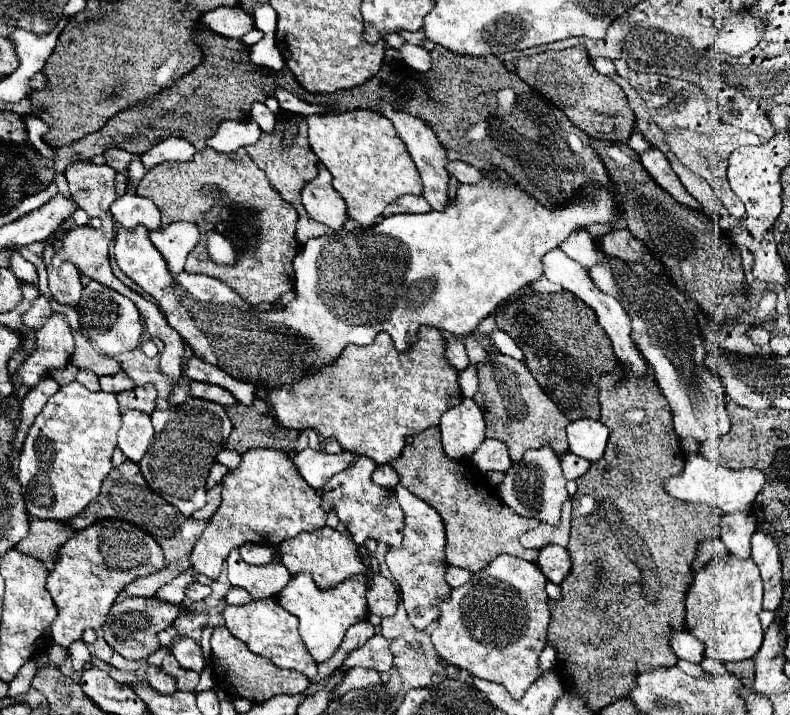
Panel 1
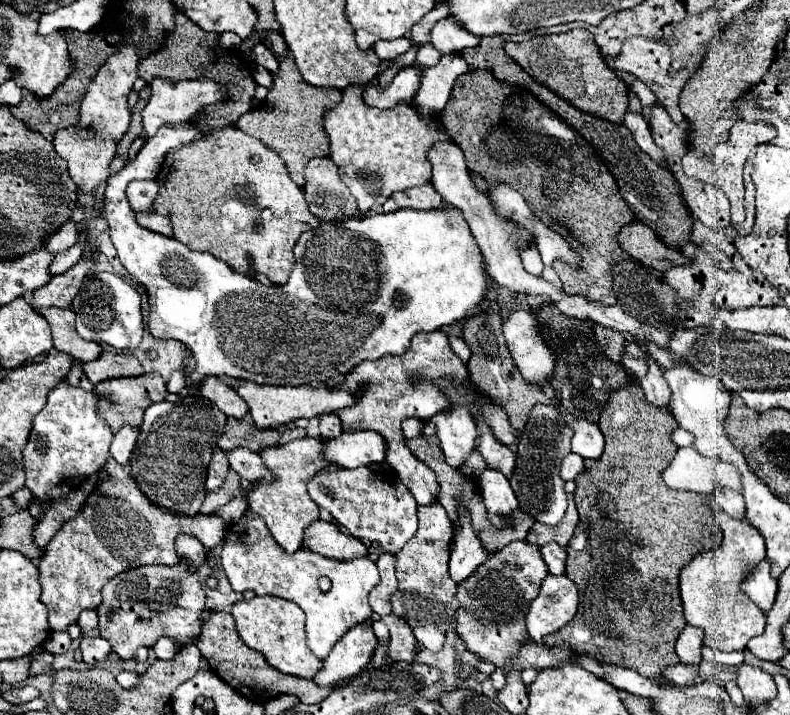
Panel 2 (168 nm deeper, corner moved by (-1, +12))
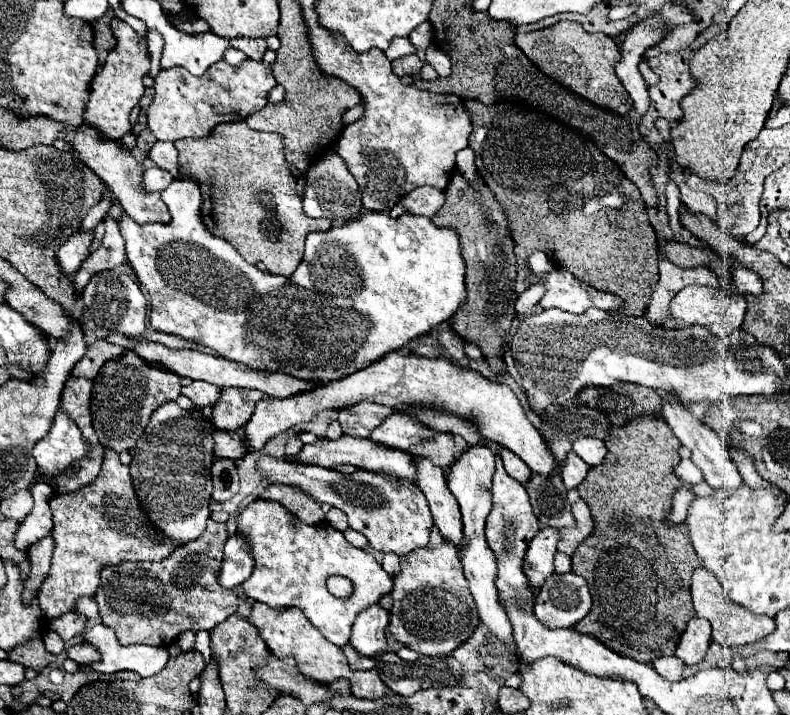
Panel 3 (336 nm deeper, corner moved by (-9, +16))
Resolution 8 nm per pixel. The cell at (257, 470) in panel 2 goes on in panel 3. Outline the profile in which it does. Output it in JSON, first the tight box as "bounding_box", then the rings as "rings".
{"bounding_box":[257,456,433,556],"rings":[[[263,456],[257,462],[257,470],[263,480],[271,484],[297,486],[303,492],[311,494],[317,502],[327,502],[339,510],[343,510],[349,518],[349,526],[363,536],[367,536],[369,544],[381,552],[395,552],[399,556],[409,554],[413,548],[425,546],[429,542],[429,530],[433,526],[433,518],[427,506],[423,492],[409,480],[395,478],[389,474],[377,474],[369,470],[357,470],[355,474],[343,474],[337,470],[327,470],[321,466],[303,466],[287,460],[277,460],[271,456]]]}

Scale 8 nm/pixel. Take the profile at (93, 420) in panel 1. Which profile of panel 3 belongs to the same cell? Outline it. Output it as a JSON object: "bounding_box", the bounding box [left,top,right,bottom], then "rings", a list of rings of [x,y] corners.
{"bounding_box":[33,410,91,478],"rings":[[[57,410],[49,432],[33,446],[33,458],[37,460],[39,470],[47,478],[55,478],[71,468],[73,462],[87,458],[91,452],[91,444],[83,438],[75,420]]]}

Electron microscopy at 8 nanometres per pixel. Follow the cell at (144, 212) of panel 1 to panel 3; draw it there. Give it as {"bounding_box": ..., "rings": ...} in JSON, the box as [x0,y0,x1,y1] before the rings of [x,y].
{"bounding_box":[143,166,173,192],"rings":[[[153,166],[145,170],[143,174],[143,188],[145,192],[163,192],[173,182],[173,176],[167,170],[161,170],[159,166]]]}

